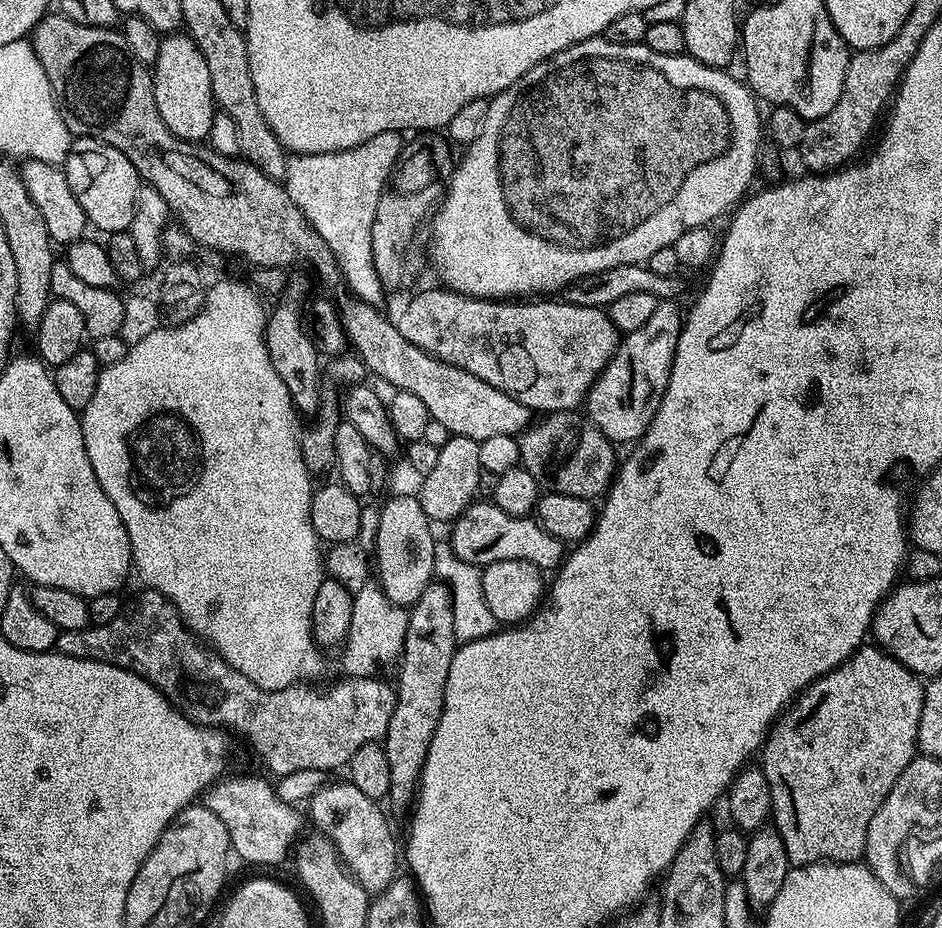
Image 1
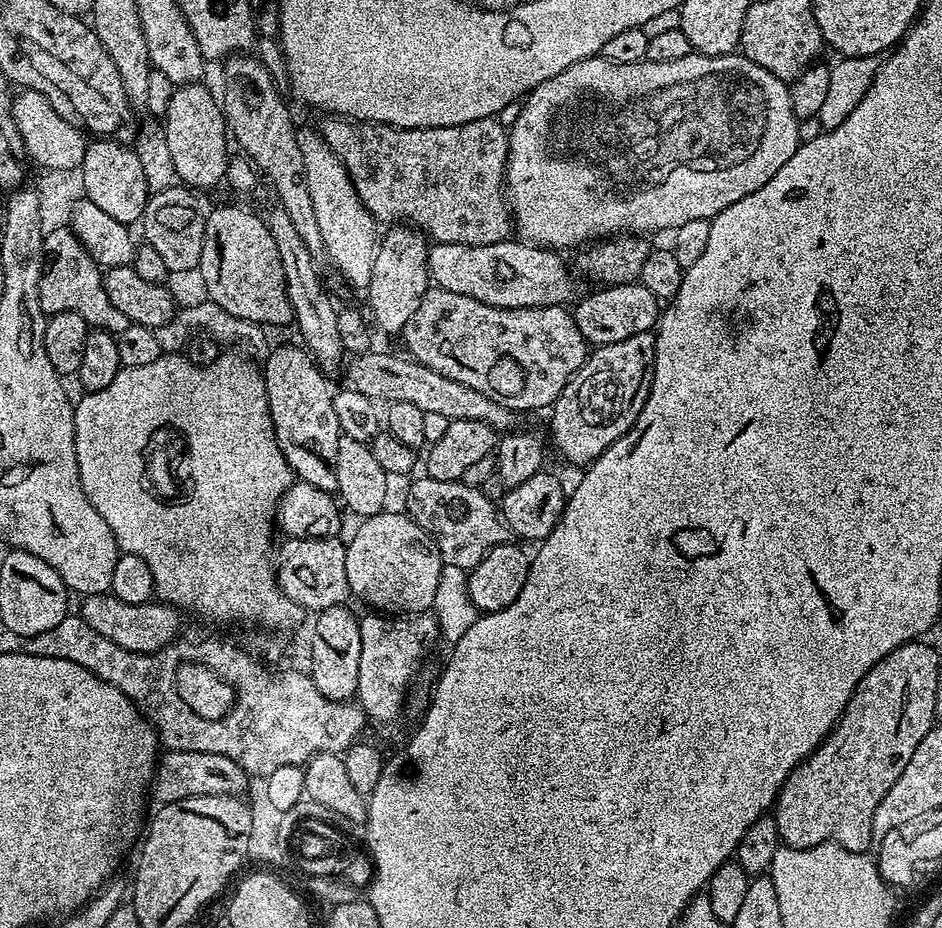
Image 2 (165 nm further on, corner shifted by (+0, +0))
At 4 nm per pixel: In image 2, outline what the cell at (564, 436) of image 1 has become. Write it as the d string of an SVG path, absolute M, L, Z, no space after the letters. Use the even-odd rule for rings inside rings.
M369 350L353 355L346 364L347 383L362 394L372 397L373 400L410 402L418 406L418 410L430 414L442 414L449 420L481 420L489 424L497 434L507 434L517 427L517 412L513 408L494 402L494 398L486 398L482 390L474 390L474 386L454 382L454 378L446 378L440 372L430 370L407 355L395 356L392 352L376 351Z

